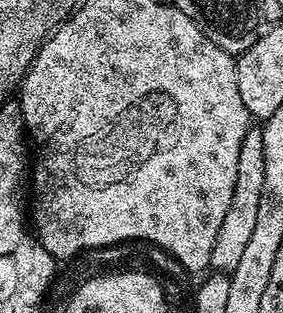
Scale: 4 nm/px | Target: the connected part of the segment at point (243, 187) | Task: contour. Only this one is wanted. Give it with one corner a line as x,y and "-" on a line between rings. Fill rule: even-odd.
251,126
248,133
244,133
244,141
240,145
240,158
236,165
236,189
232,189
232,201
228,204
228,213
224,213
224,222
216,232
216,242
212,244
210,267
218,273
229,273
236,269
246,252
248,240
252,238
252,228
256,225
256,217
260,206
260,192
264,190
264,137
261,126

